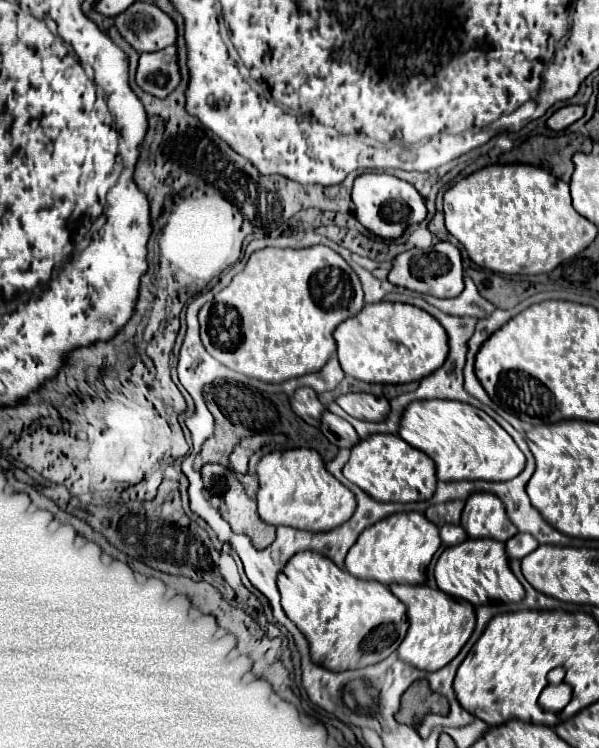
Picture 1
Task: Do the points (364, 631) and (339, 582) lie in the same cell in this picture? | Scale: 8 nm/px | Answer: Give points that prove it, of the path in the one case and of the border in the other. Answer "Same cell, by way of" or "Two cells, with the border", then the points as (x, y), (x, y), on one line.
Same cell, by way of (344, 608)

